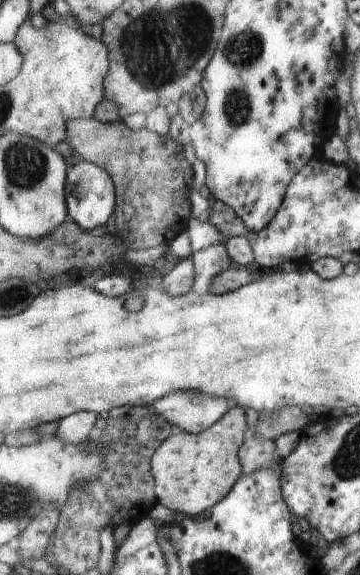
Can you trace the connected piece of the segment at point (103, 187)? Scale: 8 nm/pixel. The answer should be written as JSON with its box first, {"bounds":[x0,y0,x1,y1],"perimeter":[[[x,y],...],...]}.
{"bounds":[67,160,115,232],"perimeter":[[[81,160],[72,165],[72,169],[68,171],[67,206],[69,218],[80,224],[87,232],[93,231],[95,227],[107,221],[112,222],[115,195],[113,195],[113,181],[108,172],[92,161]]]}

